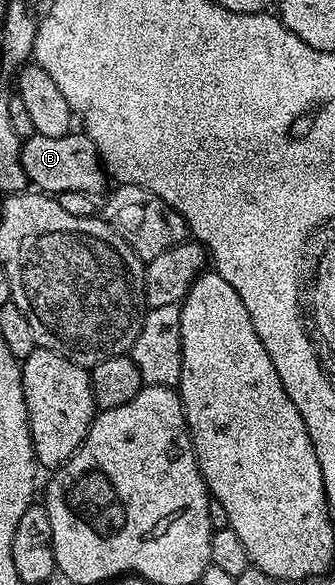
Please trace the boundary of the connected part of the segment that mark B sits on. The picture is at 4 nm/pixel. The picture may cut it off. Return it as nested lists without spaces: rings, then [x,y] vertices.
[[[71,132],[64,136],[34,133],[22,143],[22,163],[27,183],[43,194],[57,196],[64,192],[84,192],[98,196],[98,193],[101,195],[107,189],[106,167],[102,165],[102,160],[98,156],[96,144],[92,144],[85,132]]]

